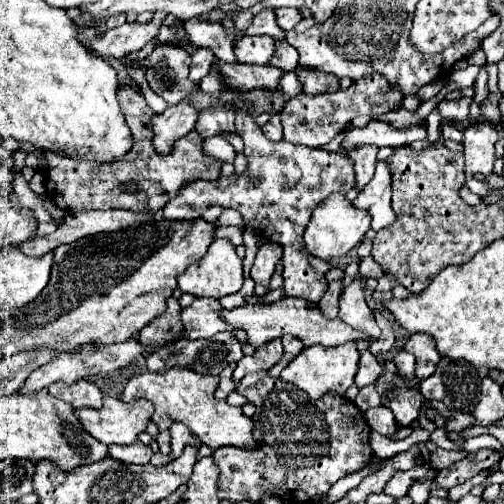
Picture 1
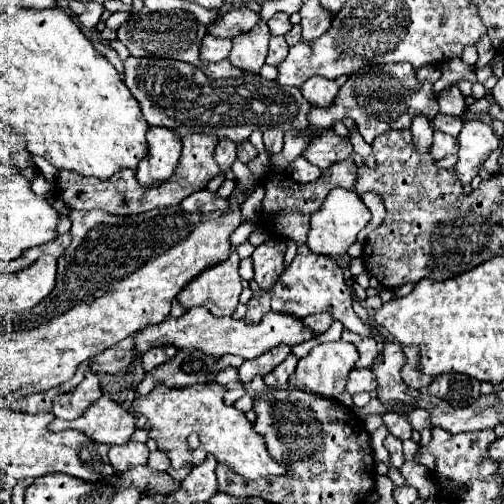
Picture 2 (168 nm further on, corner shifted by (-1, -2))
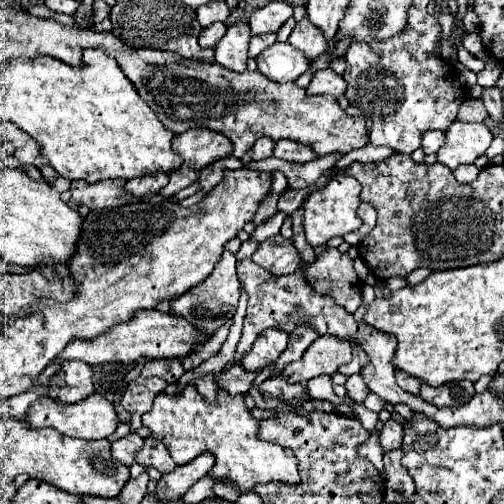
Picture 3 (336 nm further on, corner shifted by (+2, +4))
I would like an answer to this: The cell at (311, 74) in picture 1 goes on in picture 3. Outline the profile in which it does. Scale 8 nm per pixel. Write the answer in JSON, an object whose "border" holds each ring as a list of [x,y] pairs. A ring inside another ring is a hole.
{"border":[[[326,68],[326,70],[318,70],[312,74],[312,80],[306,88],[306,92],[310,94],[330,94],[334,98],[340,98],[346,90],[346,82],[342,76],[338,76],[334,70]]]}

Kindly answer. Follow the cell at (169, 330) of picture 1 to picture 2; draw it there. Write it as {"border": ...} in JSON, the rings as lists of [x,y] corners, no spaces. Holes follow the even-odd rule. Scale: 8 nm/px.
{"border":[[[167,346],[167,348],[153,348],[153,350],[147,350],[147,352],[141,356],[141,362],[143,362],[145,372],[151,372],[153,368],[165,364],[165,362],[171,360],[175,354],[177,354],[177,350],[173,350],[171,346]]]}

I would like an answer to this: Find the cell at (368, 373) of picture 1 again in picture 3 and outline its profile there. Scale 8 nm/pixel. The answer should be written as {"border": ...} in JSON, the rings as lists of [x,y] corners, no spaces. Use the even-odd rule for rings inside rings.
{"border":[[[360,374],[348,376],[348,380],[346,380],[344,386],[346,386],[346,390],[348,390],[348,398],[350,398],[352,402],[358,402],[358,404],[362,404],[364,398],[370,394],[370,390],[366,388],[366,384],[364,384],[364,380],[362,380]]]}

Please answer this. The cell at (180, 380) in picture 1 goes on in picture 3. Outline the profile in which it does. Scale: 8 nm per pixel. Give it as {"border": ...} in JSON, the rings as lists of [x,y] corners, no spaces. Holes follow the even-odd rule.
{"border":[[[186,384],[182,392],[178,394],[164,394],[160,392],[154,400],[154,408],[150,412],[146,412],[142,416],[142,424],[146,424],[146,428],[150,428],[152,436],[162,440],[162,444],[168,448],[170,456],[174,458],[174,462],[178,466],[194,460],[198,454],[202,454],[204,450],[212,452],[216,456],[216,464],[210,470],[212,478],[230,478],[230,482],[234,482],[238,488],[242,488],[242,492],[252,490],[254,484],[258,482],[290,482],[296,484],[300,480],[298,476],[298,462],[292,450],[286,450],[274,442],[264,442],[256,436],[258,432],[258,420],[252,418],[250,410],[244,404],[242,396],[230,396],[226,390],[218,390],[216,392],[216,402],[214,404],[206,404],[206,400],[202,398],[202,394],[198,394],[194,384]]]}

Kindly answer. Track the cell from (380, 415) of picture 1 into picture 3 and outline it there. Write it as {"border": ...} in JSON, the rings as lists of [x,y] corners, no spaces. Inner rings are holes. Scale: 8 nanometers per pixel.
{"border":[[[398,448],[394,452],[384,452],[384,470],[386,470],[386,478],[388,478],[388,488],[390,490],[402,488],[402,492],[406,496],[412,496],[414,480],[410,478],[406,468],[400,464],[400,460],[402,460],[402,448]]]}

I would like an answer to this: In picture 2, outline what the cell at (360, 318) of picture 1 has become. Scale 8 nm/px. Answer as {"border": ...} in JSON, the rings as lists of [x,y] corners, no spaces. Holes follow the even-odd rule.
{"border":[[[345,330],[345,332],[343,332],[343,340],[355,344],[355,348],[357,348],[357,352],[359,352],[359,360],[357,360],[355,368],[369,368],[369,366],[373,364],[375,356],[377,356],[377,352],[379,352],[375,338],[361,338],[361,336],[357,336],[357,334]]]}

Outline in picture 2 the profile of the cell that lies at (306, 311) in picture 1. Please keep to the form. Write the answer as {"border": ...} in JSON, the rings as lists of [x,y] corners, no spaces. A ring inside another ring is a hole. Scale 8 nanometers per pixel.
{"border":[[[193,308],[187,310],[181,318],[167,318],[165,322],[157,324],[157,326],[147,326],[145,330],[139,330],[135,334],[135,358],[141,358],[141,354],[149,348],[155,346],[175,346],[177,350],[185,350],[185,352],[193,352],[193,350],[201,350],[207,356],[225,356],[225,354],[237,354],[245,360],[257,358],[265,352],[269,352],[273,346],[277,344],[301,344],[305,340],[311,340],[313,332],[309,328],[305,328],[301,324],[299,318],[289,318],[289,314],[265,314],[265,318],[259,324],[247,326],[245,320],[233,320],[233,318],[213,318],[207,310]]]}

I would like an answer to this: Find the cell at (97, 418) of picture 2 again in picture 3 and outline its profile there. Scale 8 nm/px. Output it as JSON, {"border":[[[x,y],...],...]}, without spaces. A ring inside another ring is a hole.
{"border":[[[92,394],[88,396],[86,400],[78,402],[78,404],[60,404],[52,398],[42,398],[34,404],[34,408],[30,408],[30,414],[28,414],[28,424],[32,428],[46,428],[46,426],[52,426],[56,428],[58,432],[66,434],[66,436],[74,436],[74,438],[108,438],[116,432],[118,424],[120,424],[120,418],[114,410],[114,404],[110,400],[106,400],[102,394]]]}

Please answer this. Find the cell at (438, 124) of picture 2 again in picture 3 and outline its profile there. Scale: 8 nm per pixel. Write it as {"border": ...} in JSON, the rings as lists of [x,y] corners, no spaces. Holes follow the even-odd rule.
{"border":[[[466,100],[466,104],[462,104],[462,108],[458,110],[456,120],[464,120],[464,122],[482,122],[488,116],[482,100]]]}

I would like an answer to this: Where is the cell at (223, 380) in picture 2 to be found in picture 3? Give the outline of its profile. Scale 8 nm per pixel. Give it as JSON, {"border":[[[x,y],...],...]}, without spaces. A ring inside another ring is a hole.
{"border":[[[232,364],[230,370],[222,370],[222,372],[216,376],[216,382],[218,382],[220,388],[228,390],[228,394],[238,396],[238,394],[246,394],[246,392],[252,388],[254,376],[256,376],[256,374],[246,372],[240,364]]]}

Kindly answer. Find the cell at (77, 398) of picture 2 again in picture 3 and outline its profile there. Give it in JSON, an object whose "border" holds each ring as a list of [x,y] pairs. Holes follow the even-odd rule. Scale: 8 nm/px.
{"border":[[[70,360],[62,362],[62,368],[66,374],[66,386],[62,390],[52,390],[52,398],[56,398],[62,404],[74,404],[84,398],[88,398],[94,392],[92,382],[92,368],[86,362]]]}

